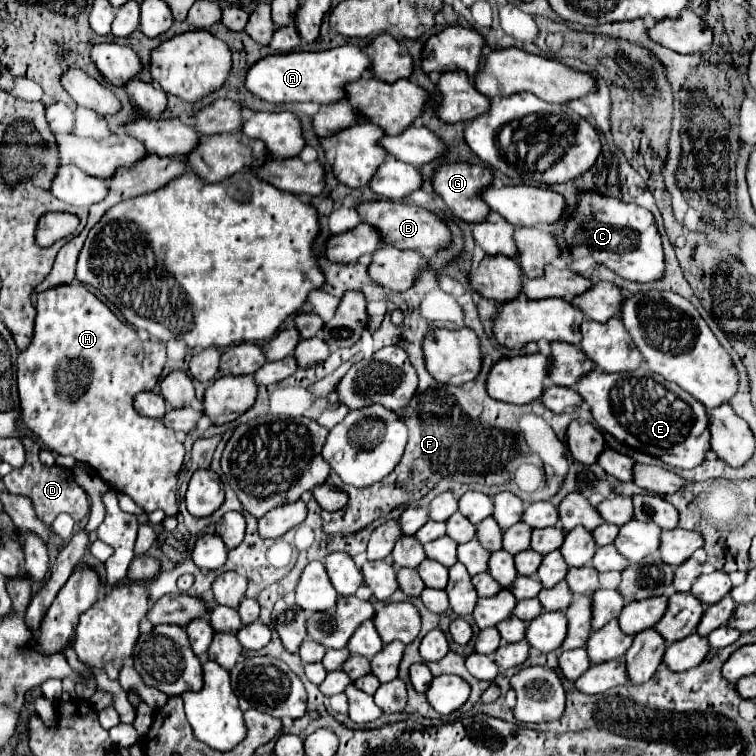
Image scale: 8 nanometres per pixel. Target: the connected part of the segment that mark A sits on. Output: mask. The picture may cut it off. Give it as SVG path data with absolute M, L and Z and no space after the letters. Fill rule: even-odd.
M357 45L327 51L297 51L269 55L249 67L245 89L269 103L335 103L343 99L343 85L357 81L369 69L369 57Z

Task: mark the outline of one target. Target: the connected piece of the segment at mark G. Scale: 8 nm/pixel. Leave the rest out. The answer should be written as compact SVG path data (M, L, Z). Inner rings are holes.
M445 163L439 169L435 169L431 175L433 191L443 199L443 203L453 211L455 217L459 217L461 221L467 221L467 223L485 221L489 207L479 199L479 191L485 189L487 185L491 185L491 181L493 181L493 175L491 175L489 167L483 167L483 165L473 167L469 163Z

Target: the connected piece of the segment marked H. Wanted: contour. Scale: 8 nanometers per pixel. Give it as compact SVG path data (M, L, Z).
M69 283L69 285L59 285L59 287L53 287L53 289L47 289L47 291L37 295L35 333L33 333L33 339L31 339L29 347L25 351L21 351L19 359L17 359L17 387L19 387L19 401L21 401L21 421L25 423L27 429L31 429L39 437L39 441L45 447L49 447L49 451L53 451L57 455L71 455L77 461L87 463L111 487L115 487L117 491L129 495L145 513L151 513L155 509L163 509L165 515L173 517L173 515L177 515L177 473L179 473L179 469L183 465L183 457L185 457L183 443L179 443L175 433L171 429L167 429L159 419L141 417L133 409L133 403L131 403L133 397L139 391L151 391L155 387L155 383L159 381L163 365L165 365L165 345L155 343L155 341L141 341L137 337L137 333L125 321L115 317L113 311L107 305L103 305L93 293L89 293L81 283Z

